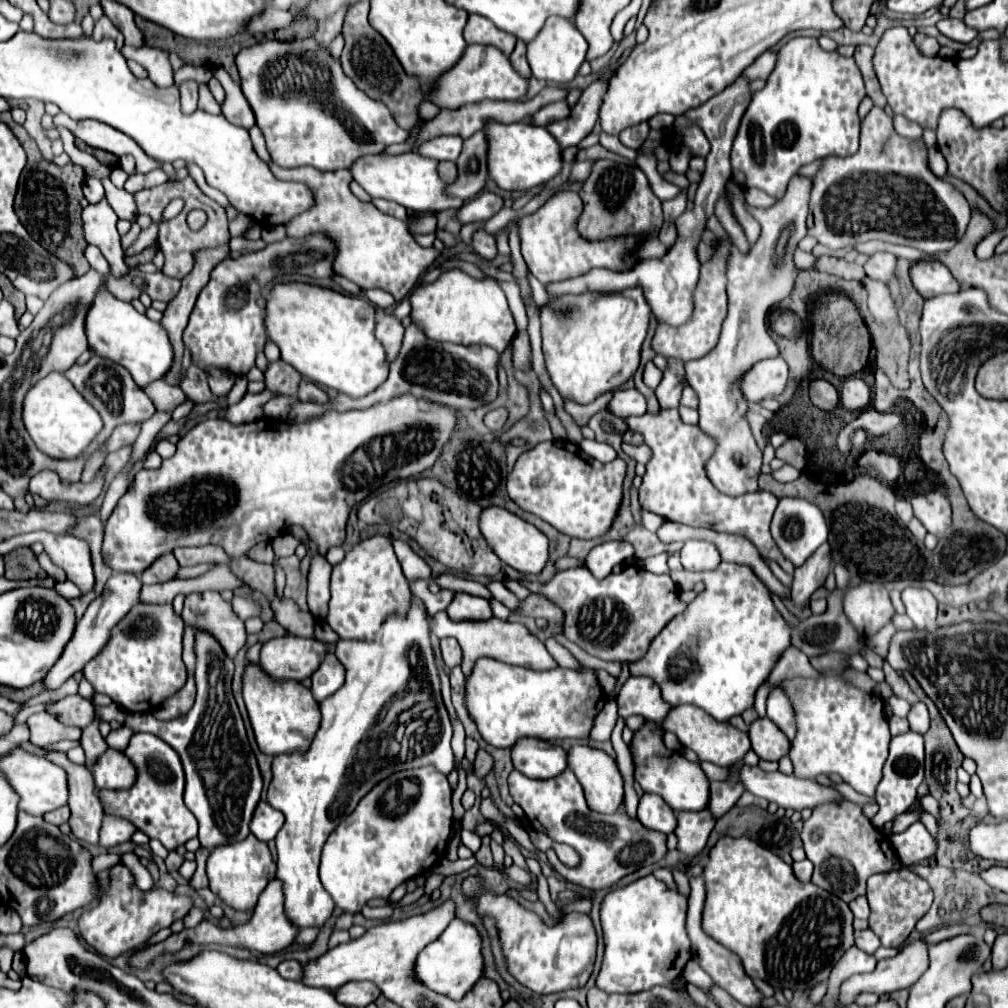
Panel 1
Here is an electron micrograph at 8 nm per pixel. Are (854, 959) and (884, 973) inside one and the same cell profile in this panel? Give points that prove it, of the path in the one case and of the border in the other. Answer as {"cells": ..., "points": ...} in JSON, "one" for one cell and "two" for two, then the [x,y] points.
{"cells":"two","points":[[845,980],[848,980],[849,978],[851,978],[851,976],[860,973],[873,972],[873,970],[875,970],[876,968],[878,961]]}

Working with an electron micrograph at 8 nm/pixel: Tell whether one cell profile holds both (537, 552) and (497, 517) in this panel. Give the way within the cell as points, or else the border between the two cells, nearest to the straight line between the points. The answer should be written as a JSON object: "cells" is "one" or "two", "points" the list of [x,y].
{"cells":"one","points":[[517,530]]}

